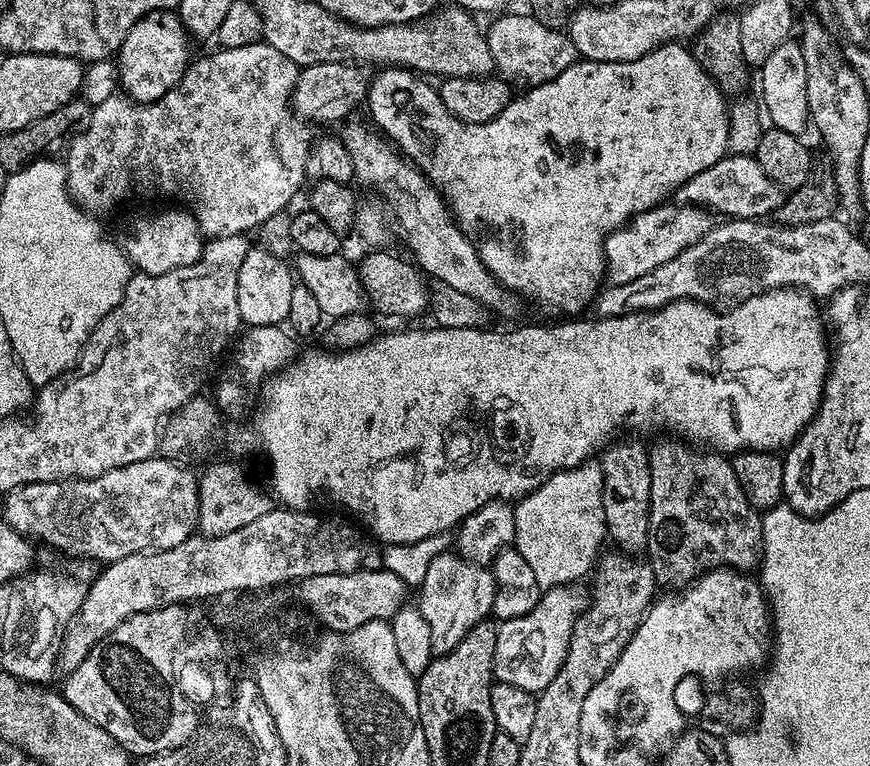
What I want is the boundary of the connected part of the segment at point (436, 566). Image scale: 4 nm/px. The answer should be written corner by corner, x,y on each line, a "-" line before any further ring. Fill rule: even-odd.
449,550
430,562
426,578
418,585
418,592
420,613
430,625
430,646
433,653
443,654
454,650
454,646
458,646
478,622
492,616
496,583
485,565
463,560
455,551

